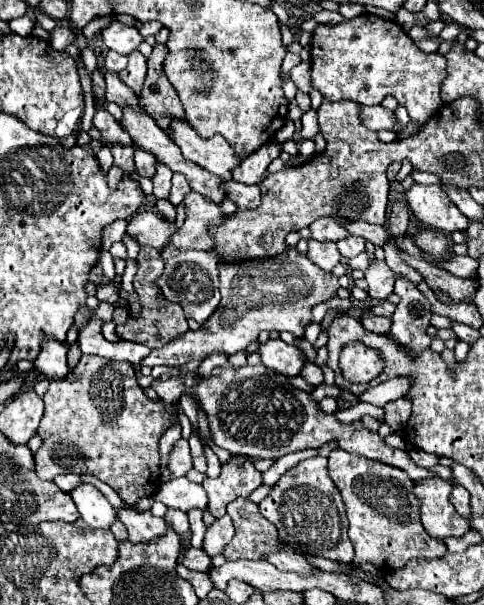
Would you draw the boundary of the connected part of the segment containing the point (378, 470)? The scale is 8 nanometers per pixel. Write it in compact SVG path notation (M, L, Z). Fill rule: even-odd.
M333 450L329 454L329 476L341 492L349 518L349 540L355 546L353 564L373 564L381 574L403 568L413 558L443 558L447 546L443 540L431 538L421 524L421 500L413 496L415 482L389 464L365 460L351 452Z

